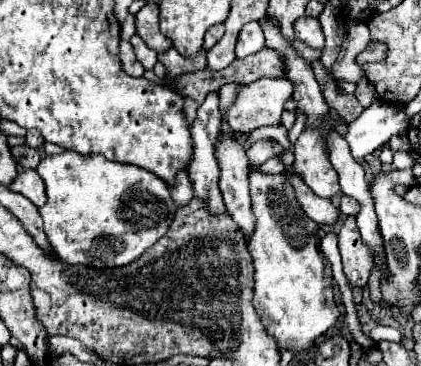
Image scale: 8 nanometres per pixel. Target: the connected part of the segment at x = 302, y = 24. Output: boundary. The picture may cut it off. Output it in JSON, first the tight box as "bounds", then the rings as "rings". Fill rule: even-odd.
{"bounds":[294,16,324,48],"rings":[[[310,16],[298,18],[294,22],[294,34],[296,34],[296,40],[304,42],[306,46],[312,46],[312,48],[324,46],[324,34],[322,34],[320,22],[316,18],[310,18]]]}

